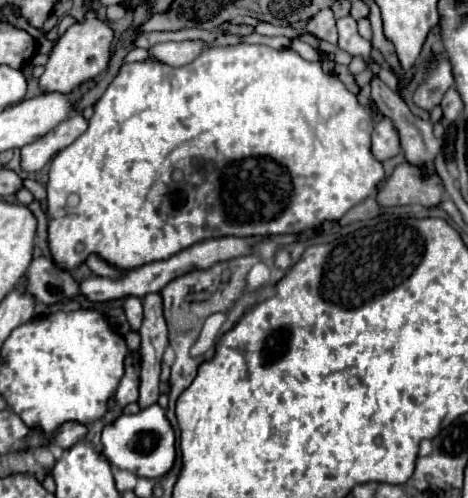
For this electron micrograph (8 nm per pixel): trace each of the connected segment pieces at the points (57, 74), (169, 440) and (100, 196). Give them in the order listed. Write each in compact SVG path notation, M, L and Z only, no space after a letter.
M94 10L86 12L86 18L66 30L66 34L58 40L54 46L50 60L46 64L44 74L38 78L38 86L42 92L60 92L60 94L70 94L72 90L80 88L82 84L94 80L100 76L110 60L110 44L112 44L114 32L110 26L102 20L96 18Z
M158 404L144 408L134 416L120 416L114 424L108 424L102 432L102 444L104 456L110 460L110 464L140 478L162 478L176 462L176 434Z
M264 44L210 46L202 50L190 64L178 68L168 66L160 60L122 64L118 76L94 104L94 114L88 120L88 130L74 144L60 150L50 164L50 180L46 190L48 242L52 258L56 260L56 264L60 264L60 268L76 268L86 260L90 252L94 252L102 260L122 270L132 270L156 260L168 260L184 248L210 238L298 234L308 228L320 226L322 222L340 220L352 206L364 202L370 194L376 194L380 182L384 180L382 162L378 162L370 152L372 128L374 120L368 108L358 102L356 94L346 90L346 86L334 74L326 74L320 62L308 62L290 48L274 50Z

